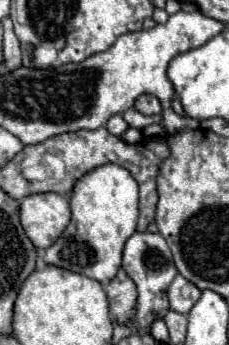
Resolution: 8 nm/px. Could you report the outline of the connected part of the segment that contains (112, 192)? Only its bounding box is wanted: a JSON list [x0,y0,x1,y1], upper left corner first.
[45,164,139,284]

